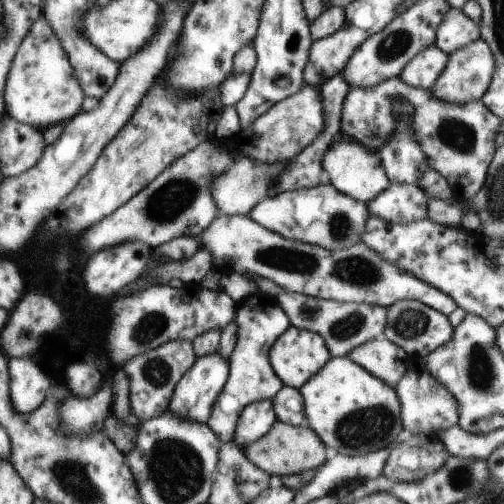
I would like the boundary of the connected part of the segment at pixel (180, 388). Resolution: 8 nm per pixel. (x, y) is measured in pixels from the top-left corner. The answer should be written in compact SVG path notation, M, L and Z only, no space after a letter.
M217 352L197 358L194 366L184 374L176 385L168 410L180 418L194 420L198 424L208 424L212 409L228 380L229 370L230 362L226 358L222 358Z

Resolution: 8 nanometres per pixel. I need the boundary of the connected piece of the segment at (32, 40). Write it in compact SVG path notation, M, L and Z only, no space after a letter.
M41 14L20 42L12 60L4 88L6 113L16 122L36 126L38 130L46 130L48 126L65 124L72 120L82 111L84 97L84 91L75 77L69 58Z

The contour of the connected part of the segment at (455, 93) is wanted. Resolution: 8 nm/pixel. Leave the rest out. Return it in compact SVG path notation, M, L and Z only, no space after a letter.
M476 39L474 42L459 48L455 53L450 53L444 72L438 76L434 86L429 89L430 94L436 98L448 102L448 104L468 104L468 102L478 102L486 94L495 67L495 58L484 40Z

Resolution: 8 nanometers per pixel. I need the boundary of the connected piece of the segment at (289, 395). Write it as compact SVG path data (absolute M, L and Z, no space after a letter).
M284 384L272 400L278 421L297 427L309 426L304 416L304 400L300 389Z

